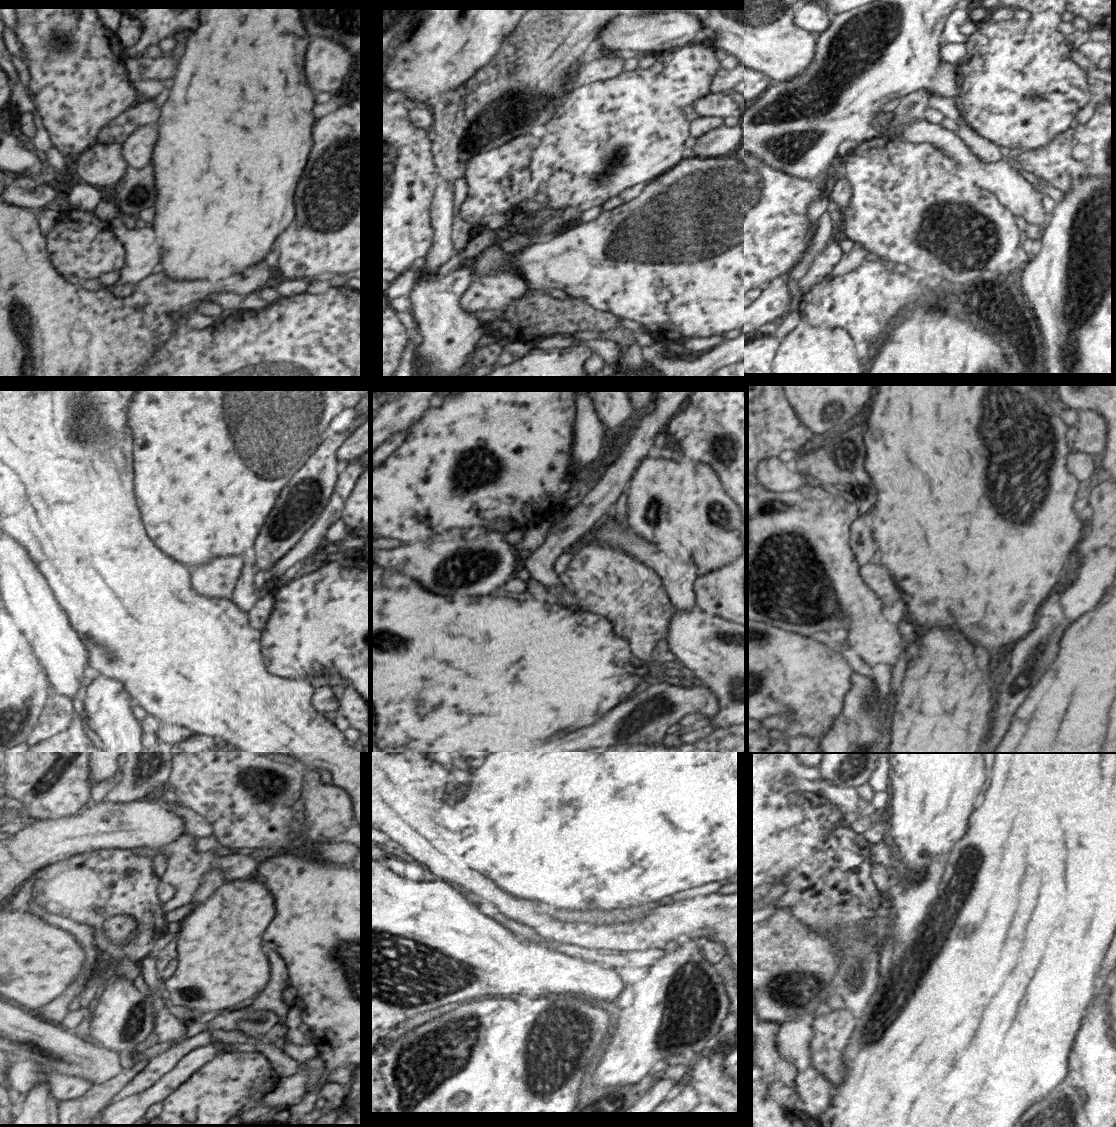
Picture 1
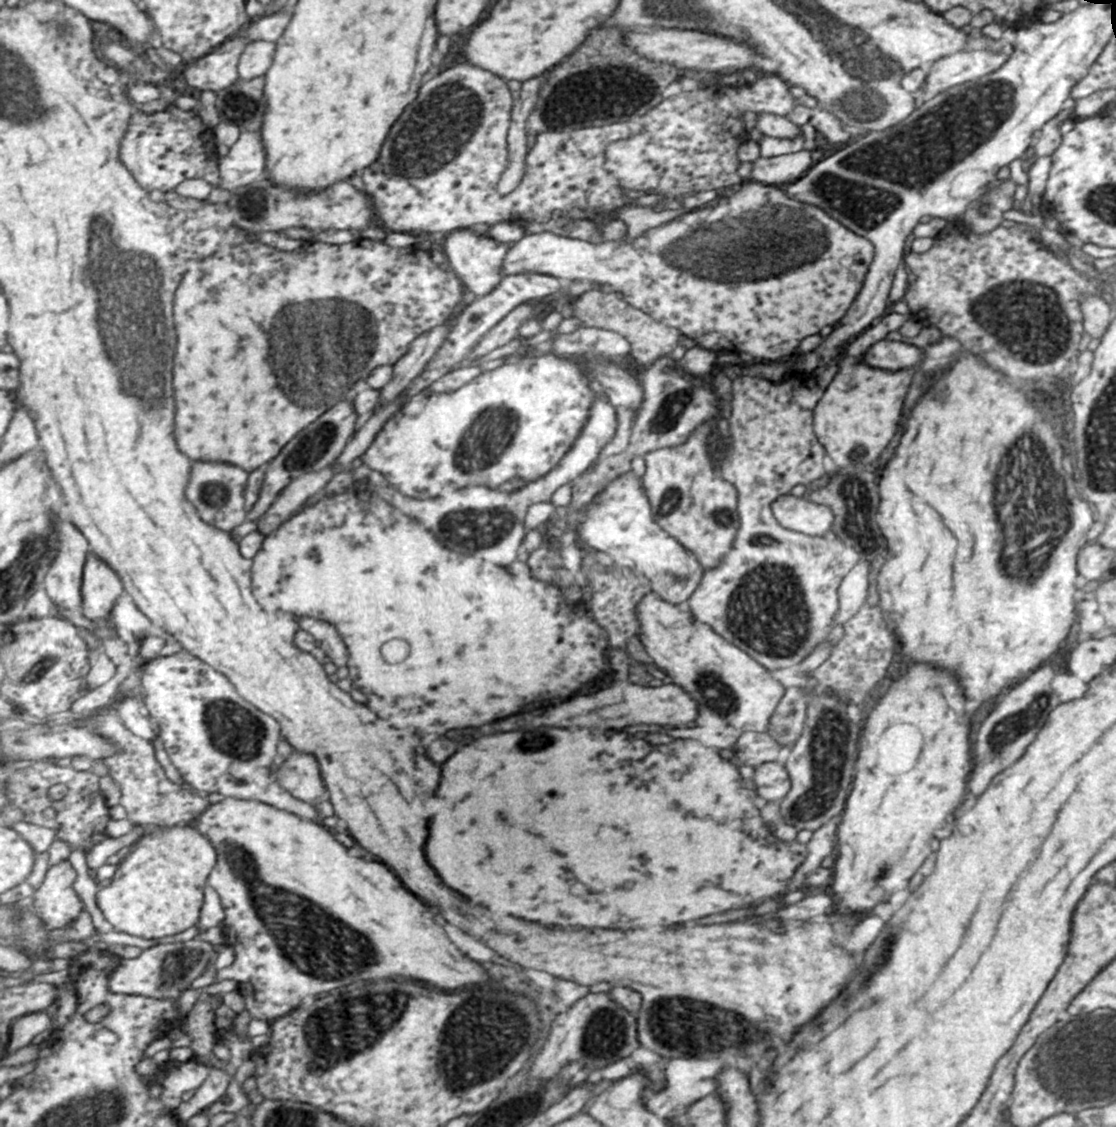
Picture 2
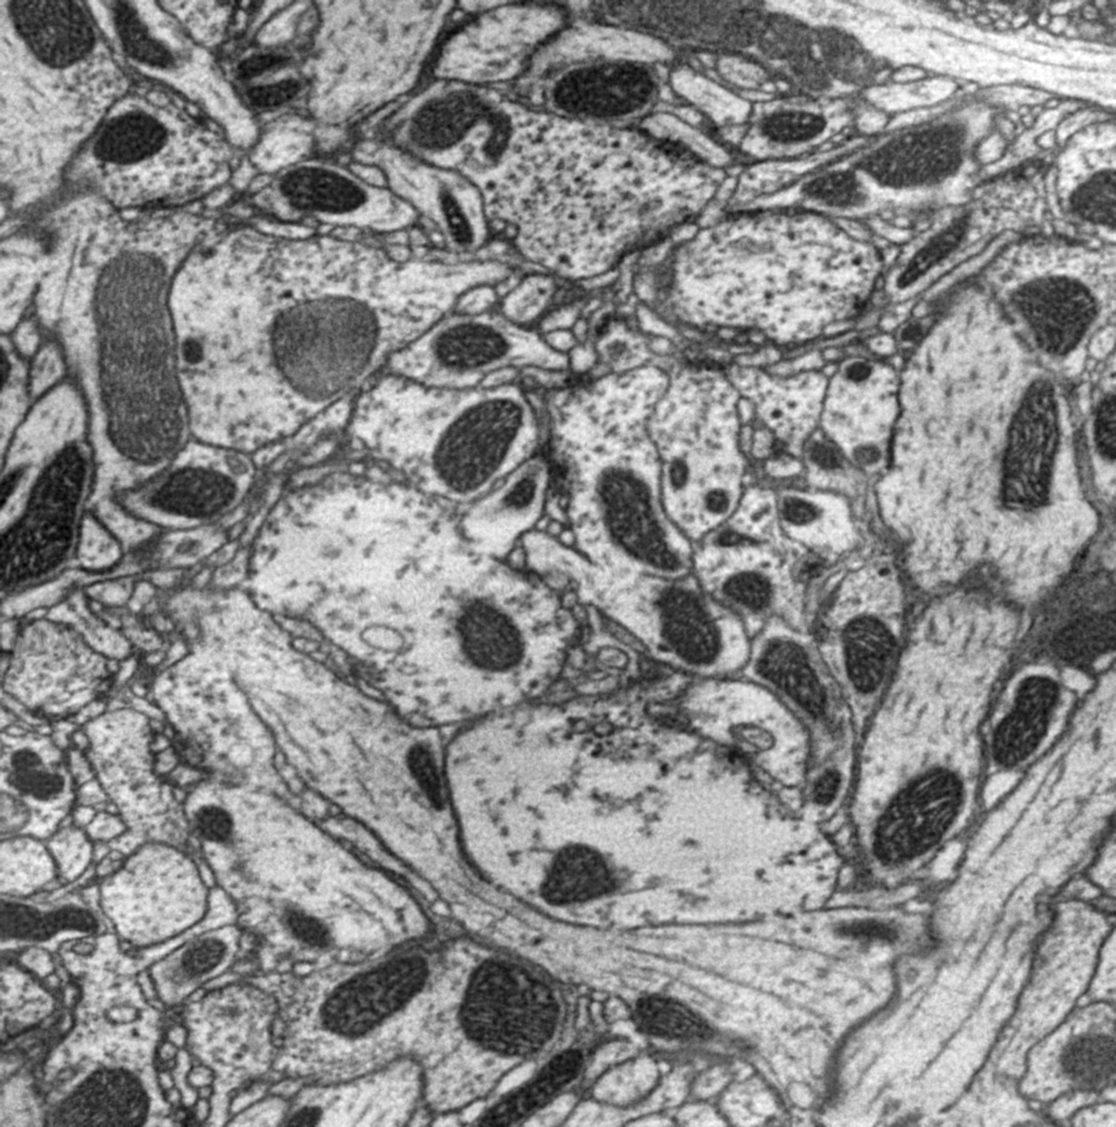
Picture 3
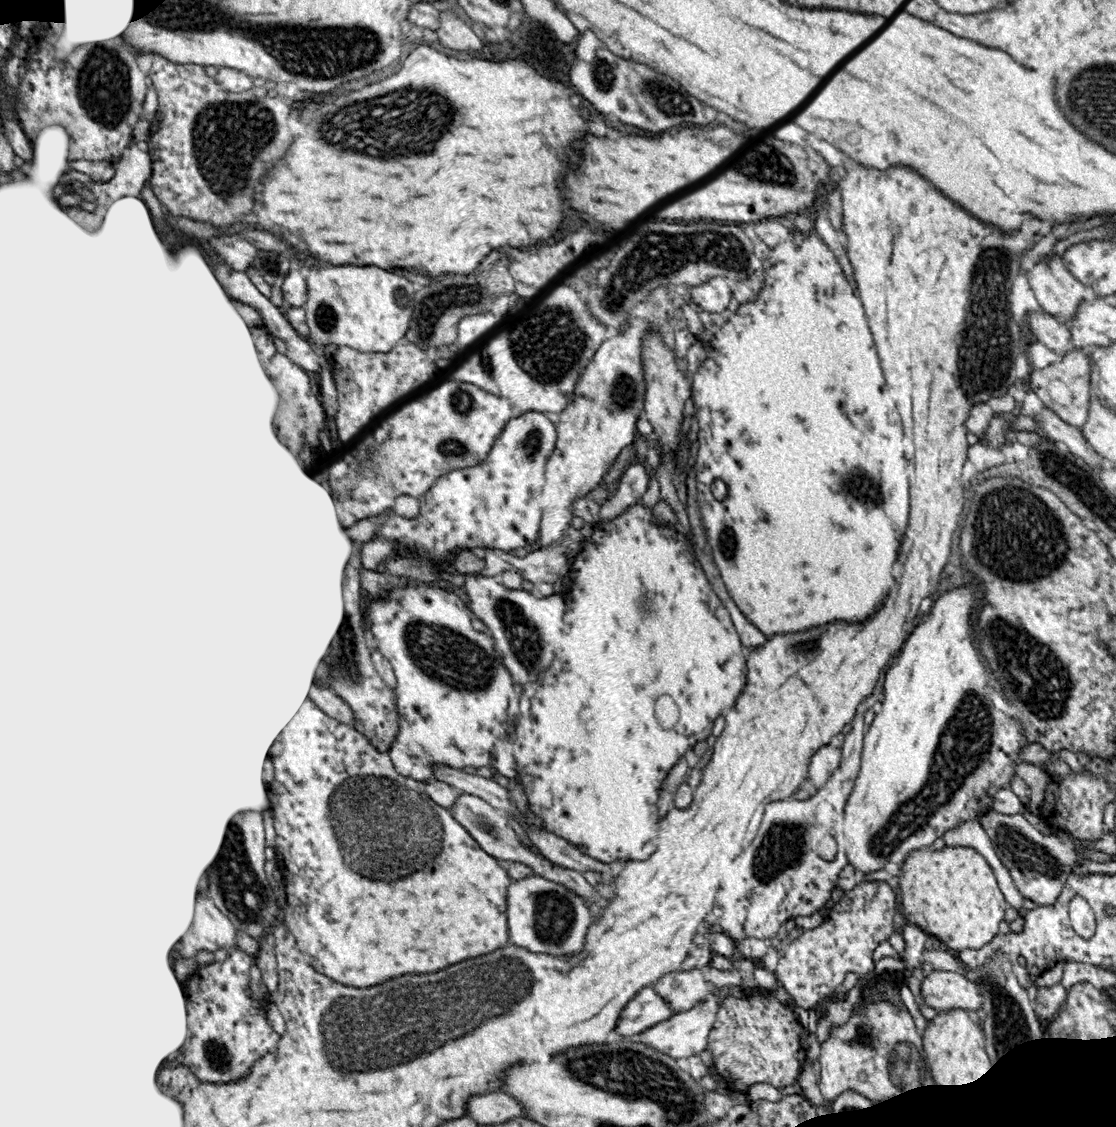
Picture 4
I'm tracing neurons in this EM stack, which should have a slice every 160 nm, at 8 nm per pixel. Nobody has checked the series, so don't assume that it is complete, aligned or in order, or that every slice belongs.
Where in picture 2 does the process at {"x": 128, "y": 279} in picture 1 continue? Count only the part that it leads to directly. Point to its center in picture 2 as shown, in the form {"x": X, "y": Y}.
{"x": 245, "y": 162}

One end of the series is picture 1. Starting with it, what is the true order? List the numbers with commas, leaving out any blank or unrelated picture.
1, 2, 4, 3

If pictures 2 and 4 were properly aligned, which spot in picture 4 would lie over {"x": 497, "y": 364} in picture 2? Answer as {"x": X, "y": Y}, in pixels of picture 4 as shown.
{"x": 366, "y": 652}

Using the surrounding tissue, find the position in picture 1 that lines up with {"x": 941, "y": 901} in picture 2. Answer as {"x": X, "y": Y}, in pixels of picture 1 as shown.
{"x": 1009, "y": 821}

